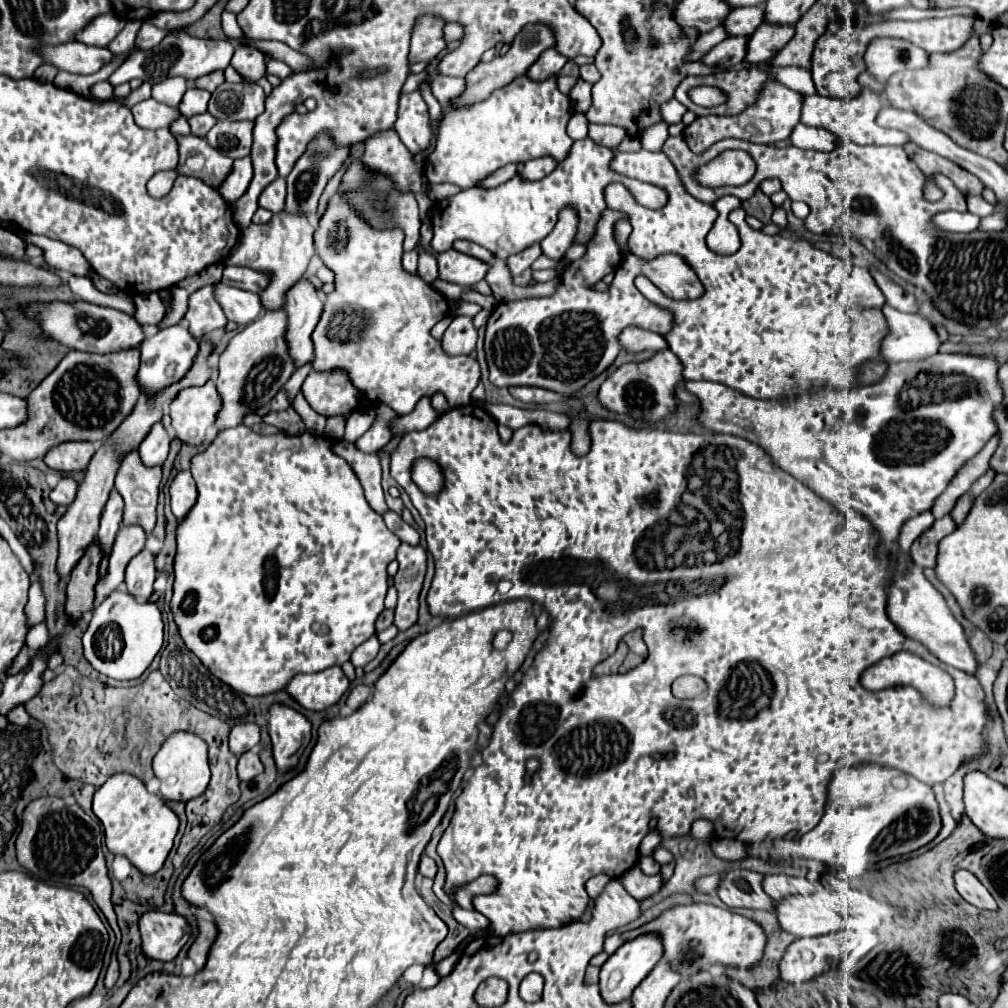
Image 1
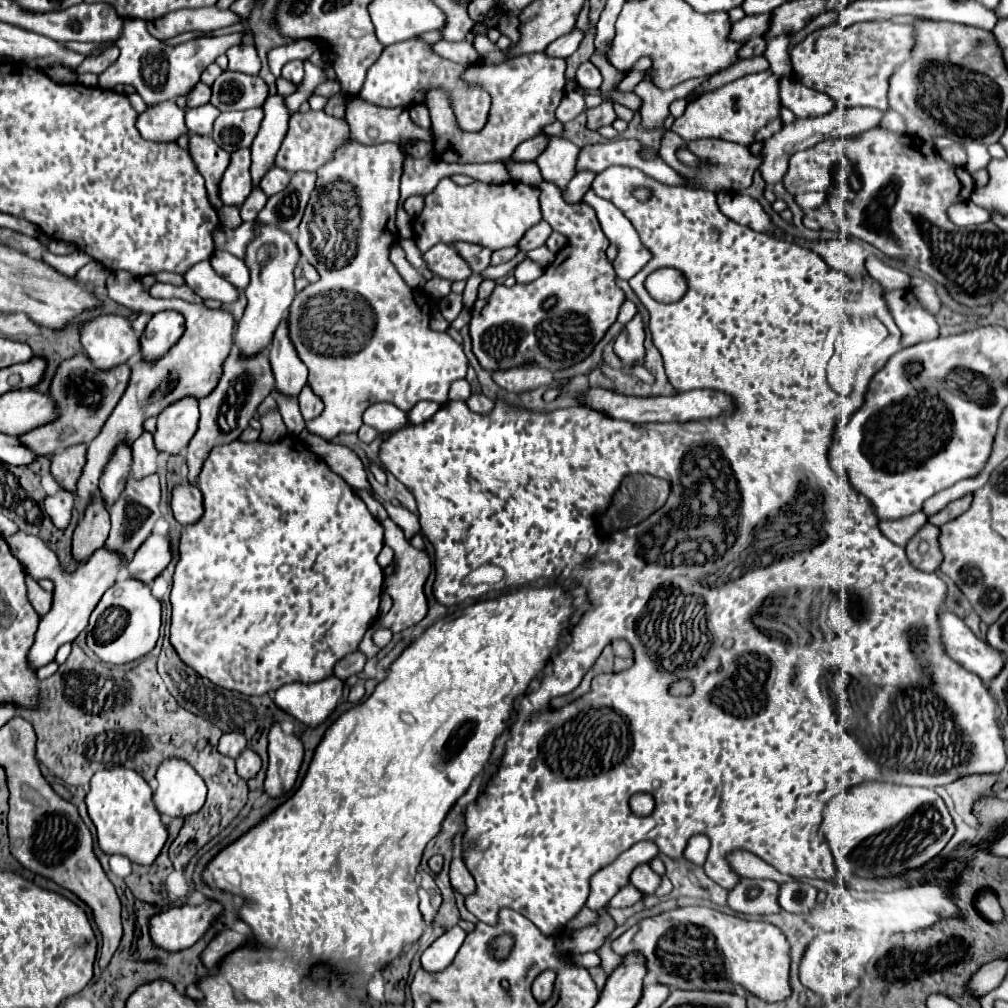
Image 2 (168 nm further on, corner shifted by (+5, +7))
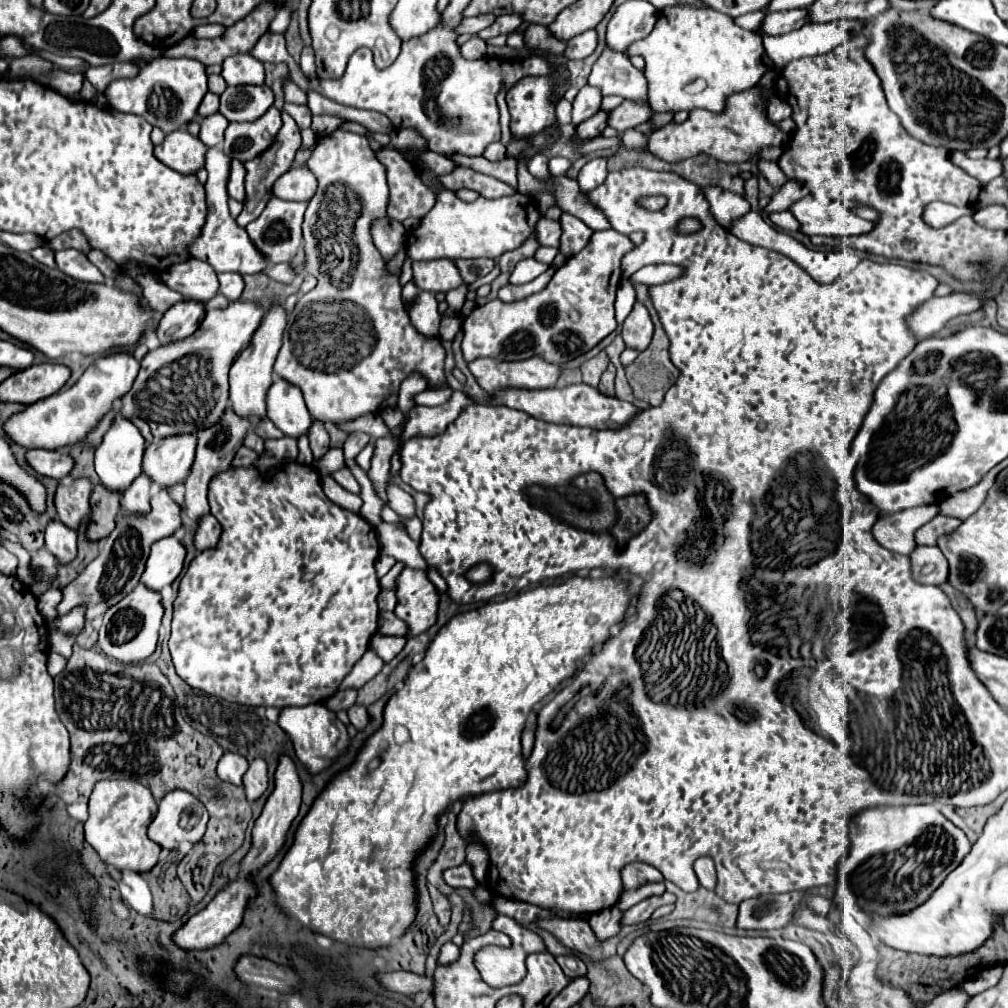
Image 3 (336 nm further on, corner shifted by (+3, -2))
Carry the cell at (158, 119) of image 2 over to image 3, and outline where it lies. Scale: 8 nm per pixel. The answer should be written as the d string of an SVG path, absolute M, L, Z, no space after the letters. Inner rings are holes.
M185 129L173 131L165 137L163 145L155 147L155 157L183 175L195 175L199 169L205 167L205 153L207 147Z

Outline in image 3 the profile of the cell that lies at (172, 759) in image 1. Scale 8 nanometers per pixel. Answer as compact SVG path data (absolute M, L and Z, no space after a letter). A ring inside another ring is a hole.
M171 791L159 803L157 817L149 825L149 839L167 851L195 845L205 835L207 819L199 799L187 795L187 791Z

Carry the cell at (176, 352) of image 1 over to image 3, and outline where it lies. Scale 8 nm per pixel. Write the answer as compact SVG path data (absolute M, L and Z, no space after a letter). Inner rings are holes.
M193 299L177 301L159 321L157 337L161 339L161 343L185 339L197 331L203 317L205 317L205 303Z

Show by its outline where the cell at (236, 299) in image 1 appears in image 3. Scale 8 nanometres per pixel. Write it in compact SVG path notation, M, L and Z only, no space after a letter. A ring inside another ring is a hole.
M199 259L175 263L175 267L161 271L159 277L169 289L195 301L209 301L219 291L217 273L209 263L203 263Z

